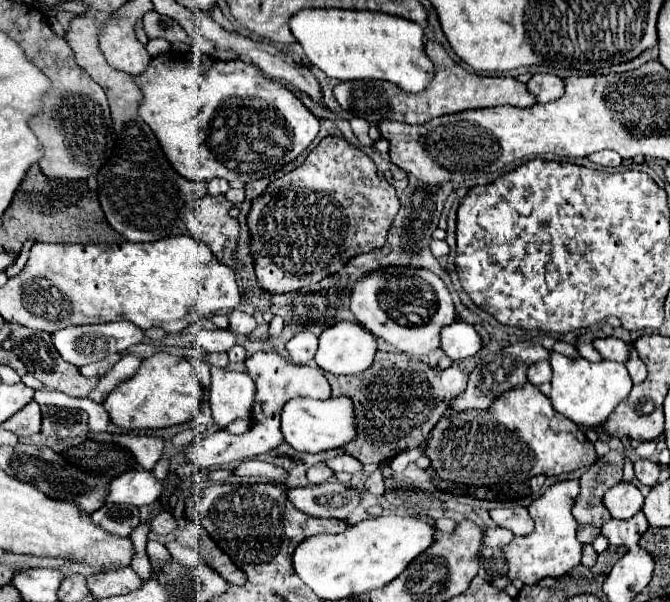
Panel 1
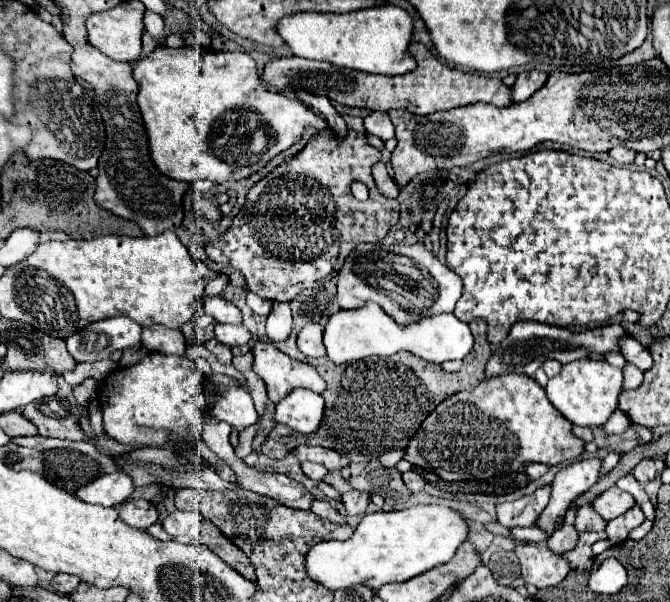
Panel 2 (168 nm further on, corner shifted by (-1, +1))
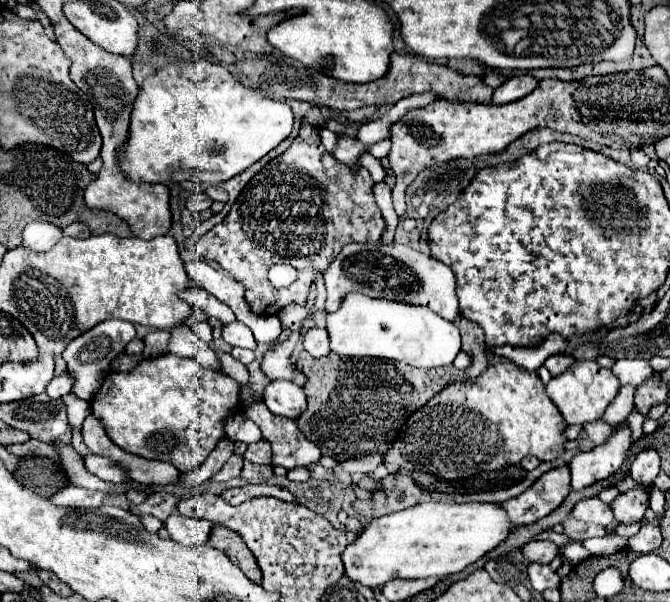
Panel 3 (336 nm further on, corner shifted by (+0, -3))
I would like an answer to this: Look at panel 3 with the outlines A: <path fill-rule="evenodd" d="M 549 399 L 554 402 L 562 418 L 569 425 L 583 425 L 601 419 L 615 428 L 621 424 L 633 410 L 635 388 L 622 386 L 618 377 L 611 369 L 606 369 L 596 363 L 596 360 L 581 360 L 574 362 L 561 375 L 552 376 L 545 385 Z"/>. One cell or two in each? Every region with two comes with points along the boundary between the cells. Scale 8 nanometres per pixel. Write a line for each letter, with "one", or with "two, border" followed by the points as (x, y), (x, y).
A: two, border (623, 386), (607, 405), (601, 418)

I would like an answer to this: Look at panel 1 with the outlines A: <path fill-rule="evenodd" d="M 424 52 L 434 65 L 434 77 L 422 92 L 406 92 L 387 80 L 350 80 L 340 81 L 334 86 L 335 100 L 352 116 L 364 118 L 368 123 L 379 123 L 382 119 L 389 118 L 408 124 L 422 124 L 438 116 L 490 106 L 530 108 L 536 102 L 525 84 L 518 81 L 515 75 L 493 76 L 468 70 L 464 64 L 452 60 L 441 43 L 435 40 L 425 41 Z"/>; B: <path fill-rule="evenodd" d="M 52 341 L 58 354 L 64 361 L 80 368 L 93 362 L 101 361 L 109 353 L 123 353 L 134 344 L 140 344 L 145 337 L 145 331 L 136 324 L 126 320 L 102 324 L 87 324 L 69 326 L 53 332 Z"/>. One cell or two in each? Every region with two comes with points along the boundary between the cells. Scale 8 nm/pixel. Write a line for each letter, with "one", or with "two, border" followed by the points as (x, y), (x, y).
A: one
B: one

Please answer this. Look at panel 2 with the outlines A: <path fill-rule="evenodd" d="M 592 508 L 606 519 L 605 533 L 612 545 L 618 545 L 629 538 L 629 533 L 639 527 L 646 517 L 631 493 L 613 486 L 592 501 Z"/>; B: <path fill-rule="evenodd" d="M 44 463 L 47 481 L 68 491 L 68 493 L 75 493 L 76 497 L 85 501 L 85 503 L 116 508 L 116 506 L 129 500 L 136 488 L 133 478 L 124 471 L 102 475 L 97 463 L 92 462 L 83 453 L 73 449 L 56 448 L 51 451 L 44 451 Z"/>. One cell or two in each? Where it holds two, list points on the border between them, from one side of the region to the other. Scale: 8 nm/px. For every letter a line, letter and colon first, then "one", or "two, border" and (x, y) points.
A: two, border (635, 505), (621, 514), (607, 521)
B: two, border (101, 475), (83, 484), (74, 492)

